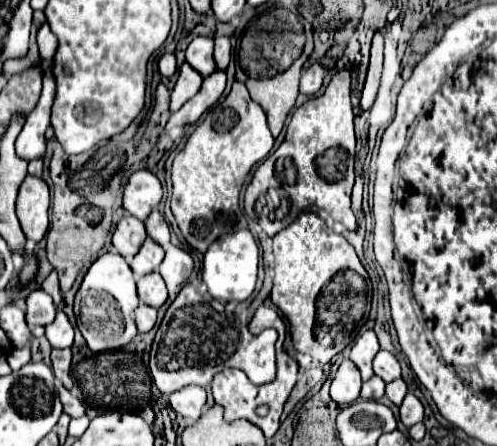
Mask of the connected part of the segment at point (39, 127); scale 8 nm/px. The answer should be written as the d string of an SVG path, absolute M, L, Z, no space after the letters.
M44 73L40 101L28 113L26 123L16 139L16 153L26 161L44 155L44 133L50 127L50 109L52 109L52 99L56 95L54 85L56 81L52 79L52 73Z

